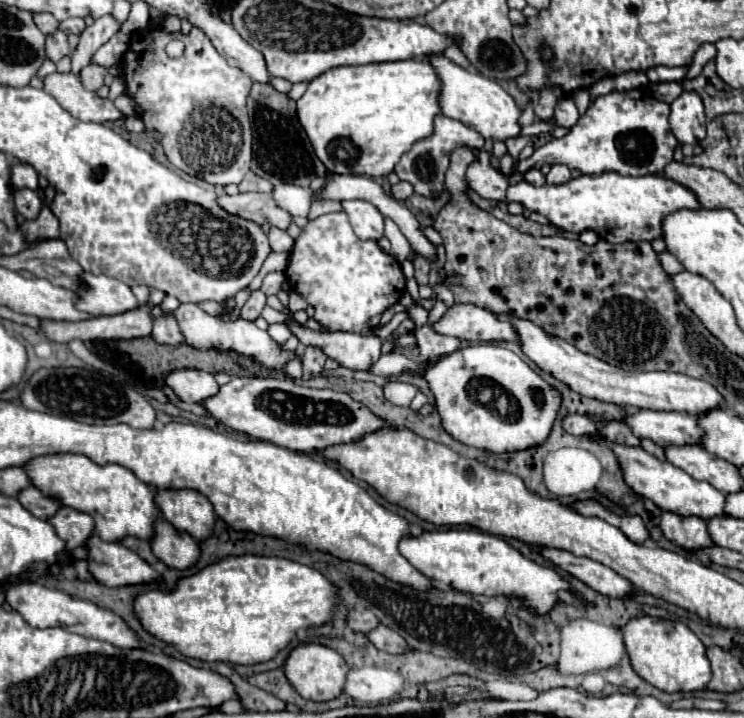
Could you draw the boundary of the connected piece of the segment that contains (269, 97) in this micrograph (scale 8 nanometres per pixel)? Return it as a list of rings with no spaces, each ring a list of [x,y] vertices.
[[[254,83],[248,95],[248,115],[254,131],[254,173],[272,183],[292,183],[300,187],[308,187],[312,177],[316,175],[326,177],[326,167],[316,159],[310,141],[296,119],[296,101],[292,101],[284,93],[278,93],[268,83]]]

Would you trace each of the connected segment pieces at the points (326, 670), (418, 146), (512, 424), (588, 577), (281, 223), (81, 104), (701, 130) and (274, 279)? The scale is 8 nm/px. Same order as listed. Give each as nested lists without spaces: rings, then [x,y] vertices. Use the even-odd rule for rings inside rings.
[[[302,643],[298,647],[294,647],[288,655],[288,659],[284,661],[284,673],[288,677],[288,681],[292,683],[292,687],[310,701],[328,701],[340,695],[344,679],[346,679],[346,671],[348,665],[346,661],[342,661],[342,655],[326,645],[320,643]]]
[[[438,115],[438,117],[434,117],[434,133],[430,137],[426,137],[426,141],[416,141],[412,145],[412,149],[402,155],[402,159],[394,167],[394,171],[402,181],[410,181],[414,185],[416,193],[420,193],[424,197],[434,197],[444,191],[444,173],[448,169],[448,155],[458,145],[480,149],[480,147],[484,147],[484,139],[480,133],[466,127],[464,123],[450,119],[446,115]]]
[[[483,343],[458,349],[436,363],[418,363],[396,351],[380,357],[370,373],[380,377],[398,377],[418,371],[436,397],[436,407],[444,429],[464,445],[490,453],[508,453],[542,443],[560,409],[560,395],[534,373],[516,353],[498,343]]]
[[[538,547],[536,549],[546,561],[550,561],[554,567],[562,569],[564,573],[580,579],[590,589],[608,595],[608,597],[628,597],[632,591],[632,583],[620,577],[610,567],[596,563],[586,557],[576,557],[570,551],[552,549],[552,547]]]
[[[222,193],[222,195],[218,195],[218,205],[222,209],[226,209],[228,213],[254,221],[258,225],[270,223],[280,229],[286,229],[292,219],[290,213],[286,213],[274,205],[274,201],[268,193],[238,193],[238,195]]]
[[[52,73],[44,77],[44,91],[50,93],[70,115],[80,121],[116,121],[122,113],[110,99],[100,99],[96,93],[86,91],[74,73]]]
[[[684,91],[670,105],[670,129],[680,145],[696,145],[706,137],[706,115],[698,93]]]
[[[268,273],[266,277],[264,277],[264,281],[262,281],[262,291],[264,291],[264,295],[276,295],[278,293],[278,289],[282,287],[282,283],[284,283],[284,273]]]

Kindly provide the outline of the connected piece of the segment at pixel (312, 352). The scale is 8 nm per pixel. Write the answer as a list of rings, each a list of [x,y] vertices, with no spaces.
[[[308,347],[304,349],[304,379],[312,379],[312,377],[318,377],[324,369],[324,361],[326,361],[326,355],[320,351],[320,349],[314,349],[314,347]]]

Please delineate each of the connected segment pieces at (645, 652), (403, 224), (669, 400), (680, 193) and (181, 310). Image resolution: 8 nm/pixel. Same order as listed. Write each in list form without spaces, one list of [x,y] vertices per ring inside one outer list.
[[[648,615],[632,617],[622,627],[622,637],[632,669],[656,689],[662,689],[666,693],[696,691],[704,689],[710,681],[710,663],[706,657],[706,647],[684,623],[670,619],[664,619],[662,623]]]
[[[332,175],[326,185],[314,193],[314,201],[346,201],[346,199],[364,199],[364,201],[370,201],[384,217],[390,217],[402,231],[402,235],[408,239],[410,247],[414,253],[422,255],[426,261],[430,263],[436,263],[438,255],[436,255],[436,245],[432,241],[428,241],[428,237],[424,235],[422,231],[422,225],[418,225],[418,219],[410,213],[410,209],[406,209],[404,203],[400,201],[394,201],[392,195],[388,195],[382,185],[378,185],[372,177],[358,177],[358,175]]]
[[[496,313],[500,321],[510,321],[514,331],[518,333],[520,347],[524,355],[528,355],[544,373],[550,373],[558,381],[566,383],[572,391],[594,397],[598,401],[634,407],[634,409],[660,409],[660,411],[684,411],[688,415],[700,415],[710,409],[716,409],[720,403],[720,393],[706,381],[692,379],[680,373],[666,373],[666,371],[624,371],[618,369],[598,357],[582,353],[568,341],[560,337],[548,335],[542,327],[534,325],[532,321],[514,317],[512,313]]]
[[[606,171],[602,175],[580,175],[578,179],[570,179],[562,185],[542,185],[536,187],[528,181],[514,183],[506,191],[506,203],[522,203],[524,209],[536,211],[548,217],[562,231],[594,231],[600,239],[610,243],[626,243],[626,241],[652,241],[662,237],[660,223],[668,213],[678,209],[698,209],[700,203],[696,195],[660,175],[644,175],[630,177],[614,171]]]
[[[182,303],[176,311],[176,319],[180,321],[180,329],[184,333],[184,339],[196,347],[196,349],[210,349],[210,347],[218,347],[224,351],[236,351],[240,355],[252,357],[258,363],[262,363],[264,367],[272,367],[272,369],[282,369],[286,365],[286,361],[290,361],[296,353],[288,353],[284,351],[278,343],[274,343],[266,331],[258,329],[252,321],[222,321],[218,317],[212,317],[208,313],[204,313],[196,303]]]

